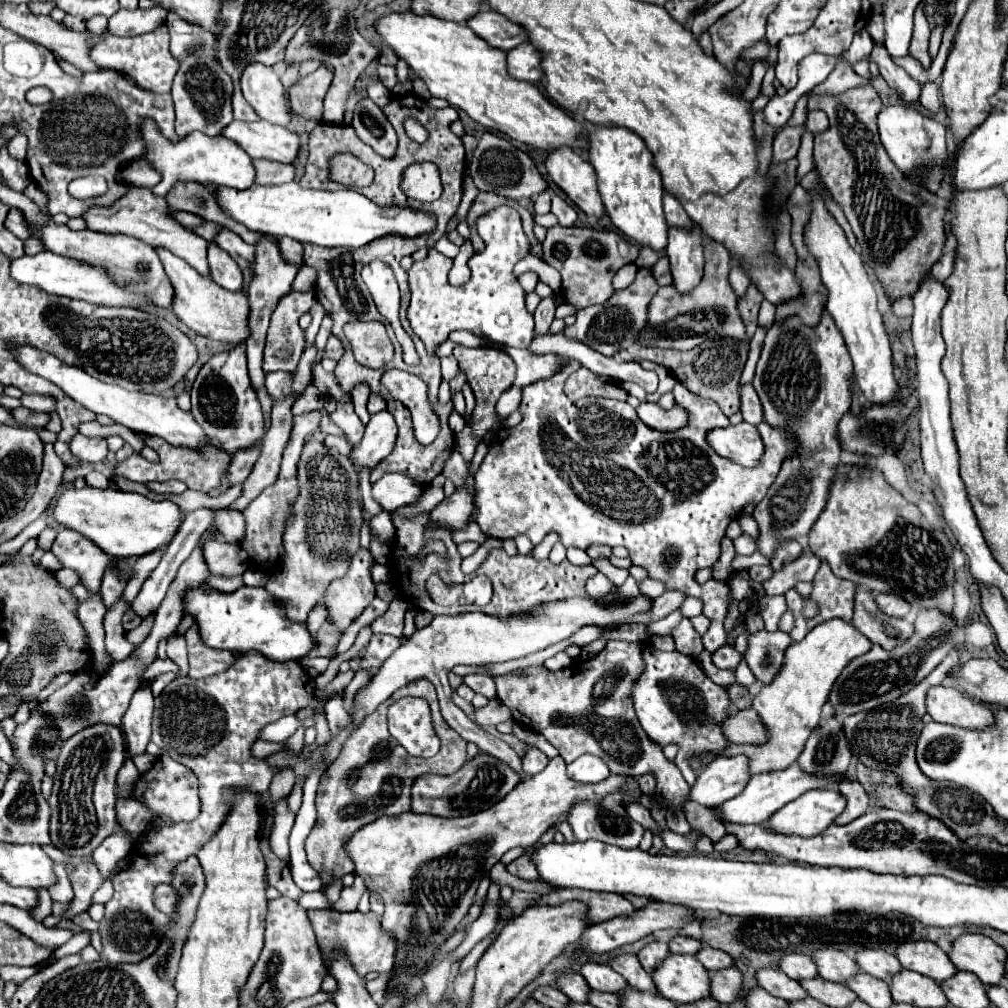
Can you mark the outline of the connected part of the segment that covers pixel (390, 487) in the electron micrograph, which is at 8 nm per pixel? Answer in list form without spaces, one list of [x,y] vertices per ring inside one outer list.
[[[385,474],[381,480],[373,484],[373,500],[379,502],[385,510],[393,512],[399,506],[407,506],[419,500],[423,492],[423,484],[411,482],[411,478],[403,474]]]

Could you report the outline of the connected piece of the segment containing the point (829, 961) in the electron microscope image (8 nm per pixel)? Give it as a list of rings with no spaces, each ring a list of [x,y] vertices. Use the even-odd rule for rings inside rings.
[[[823,948],[813,954],[813,960],[819,968],[819,976],[829,982],[845,984],[849,978],[859,974],[859,966],[845,952],[835,948]]]

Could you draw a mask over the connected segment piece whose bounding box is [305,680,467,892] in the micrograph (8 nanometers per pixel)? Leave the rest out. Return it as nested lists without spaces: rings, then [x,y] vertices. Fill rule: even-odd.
[[[415,680],[407,686],[399,688],[385,700],[365,722],[359,724],[359,728],[347,738],[339,758],[321,774],[315,806],[317,806],[317,820],[311,830],[311,834],[305,840],[307,860],[317,870],[319,878],[323,880],[321,892],[327,890],[327,886],[343,878],[345,874],[353,872],[353,862],[347,858],[347,852],[343,850],[343,842],[349,838],[351,832],[357,830],[357,826],[363,826],[379,816],[395,816],[401,812],[407,812],[411,808],[411,784],[421,774],[451,774],[467,762],[467,742],[459,738],[455,730],[447,726],[439,712],[439,702],[435,694],[435,686],[427,680]],[[403,696],[419,696],[429,702],[433,728],[441,740],[441,750],[435,754],[435,758],[413,758],[387,730],[387,708],[393,700]]]

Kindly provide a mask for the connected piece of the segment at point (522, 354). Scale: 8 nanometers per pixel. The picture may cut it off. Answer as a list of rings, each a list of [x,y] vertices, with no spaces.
[[[505,348],[505,352],[515,360],[517,364],[517,378],[514,385],[523,388],[531,382],[537,382],[539,378],[549,378],[555,372],[555,362],[561,362],[561,358],[555,354],[545,354],[543,358],[531,358],[527,350],[519,348]]]

